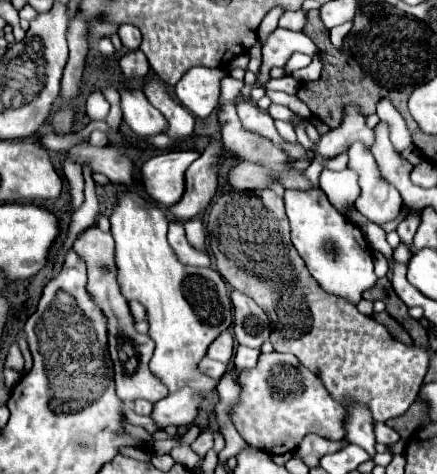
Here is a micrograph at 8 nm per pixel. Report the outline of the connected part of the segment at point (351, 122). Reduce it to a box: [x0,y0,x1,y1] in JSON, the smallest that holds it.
[295,106,375,160]

